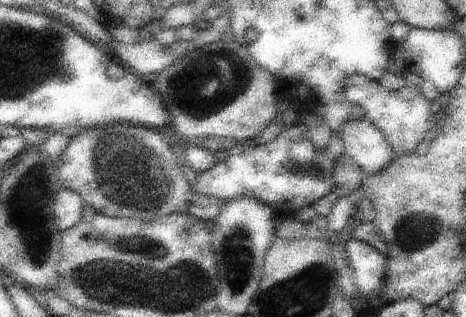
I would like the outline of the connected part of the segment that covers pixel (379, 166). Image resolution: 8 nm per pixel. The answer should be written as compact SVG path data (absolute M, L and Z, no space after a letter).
M351 119L344 123L341 140L344 153L366 173L385 170L395 156L382 132L365 119Z

